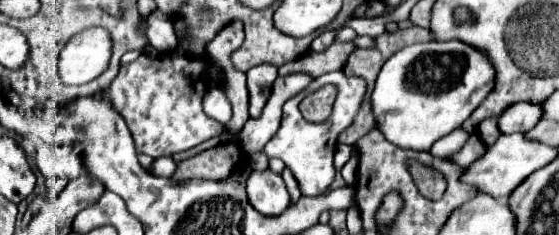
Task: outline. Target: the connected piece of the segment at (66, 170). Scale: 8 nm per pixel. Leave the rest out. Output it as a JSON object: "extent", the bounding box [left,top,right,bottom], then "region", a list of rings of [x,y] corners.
{"extent":[35,147,83,179],"region":[[[35,147],[35,163],[45,177],[75,179],[83,175],[83,157],[71,147]]]}

